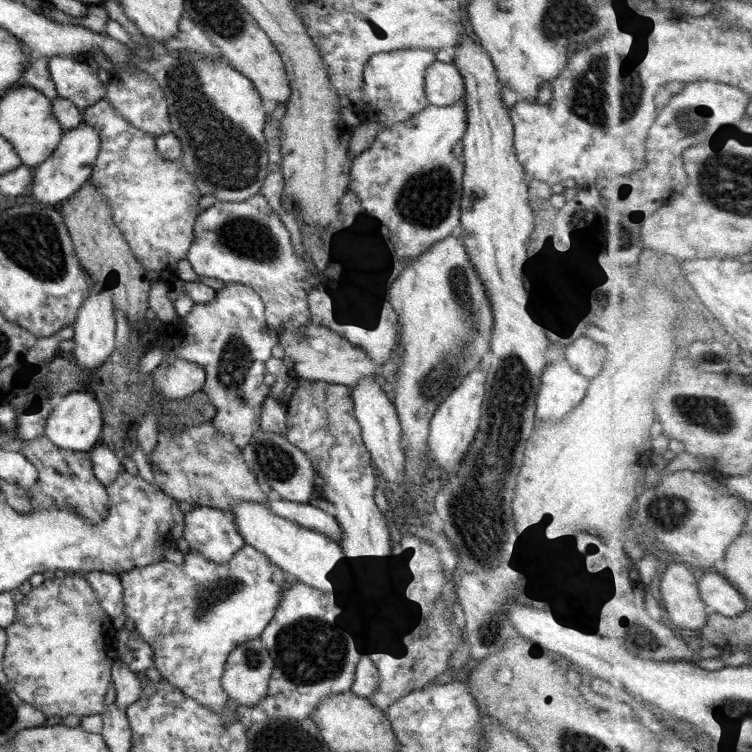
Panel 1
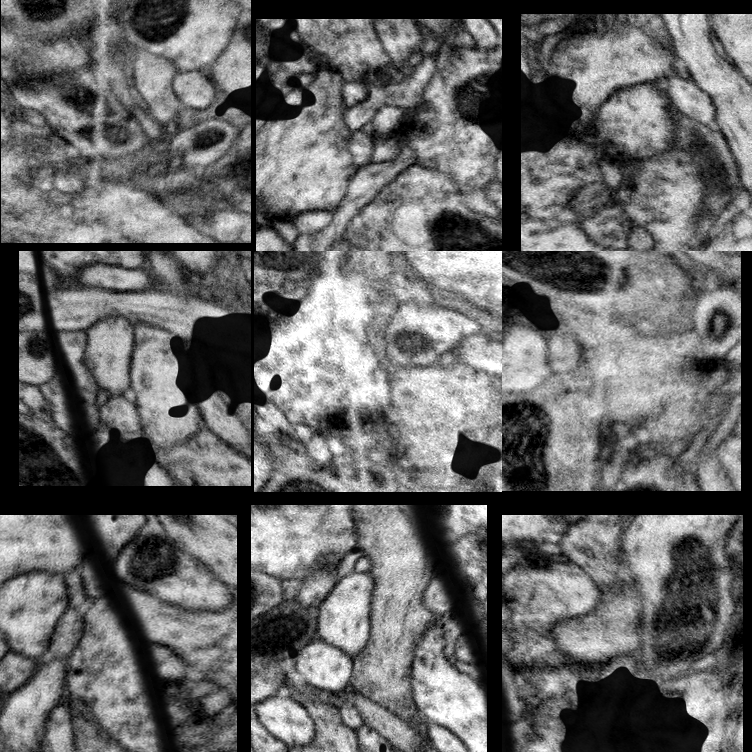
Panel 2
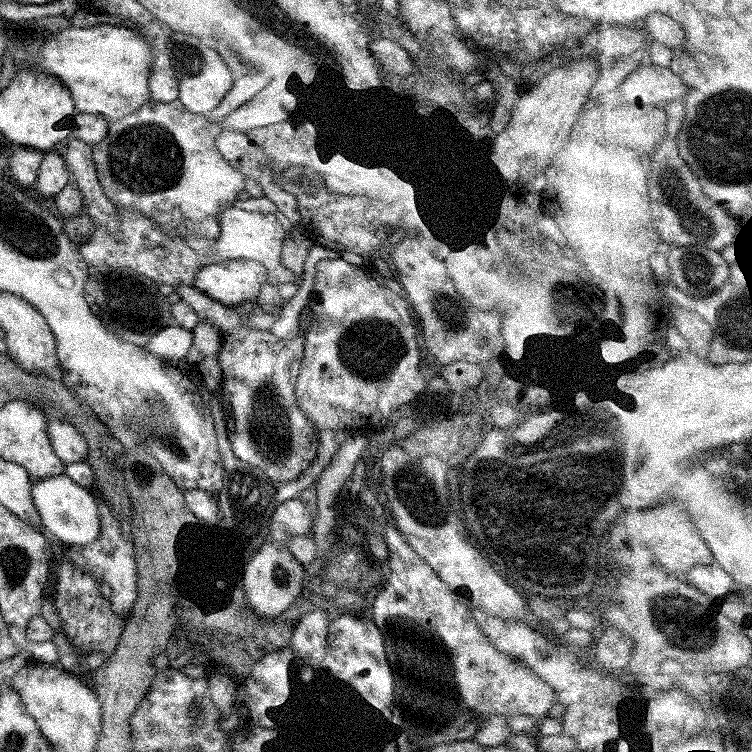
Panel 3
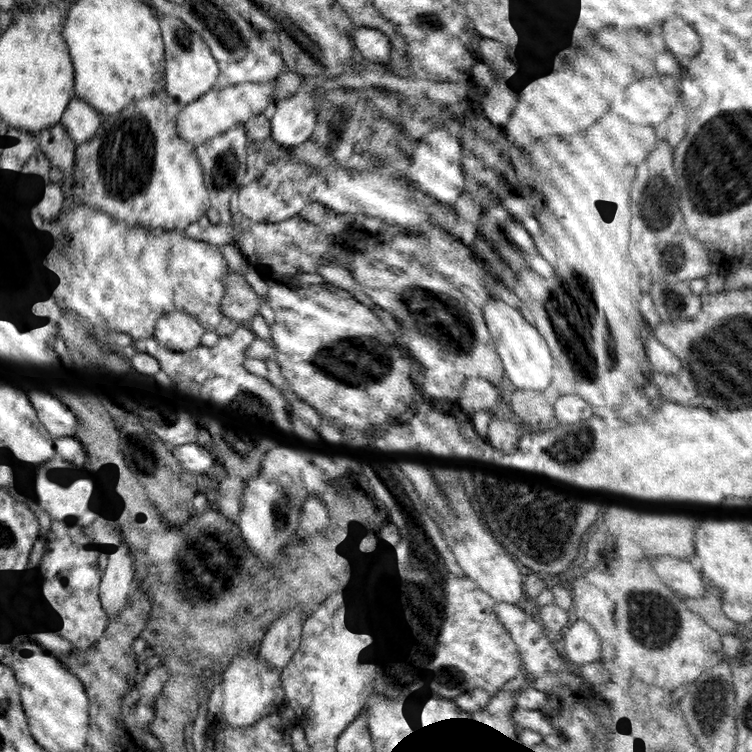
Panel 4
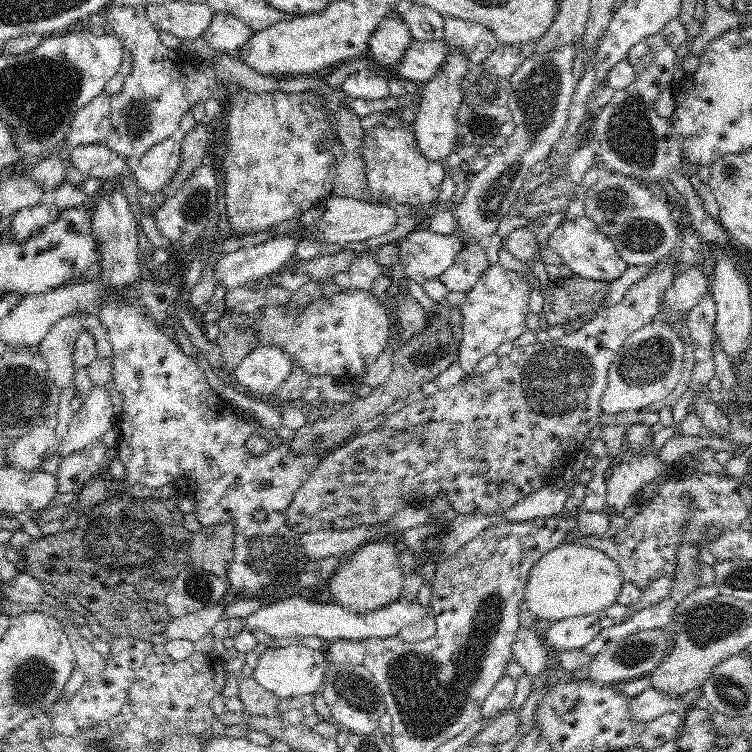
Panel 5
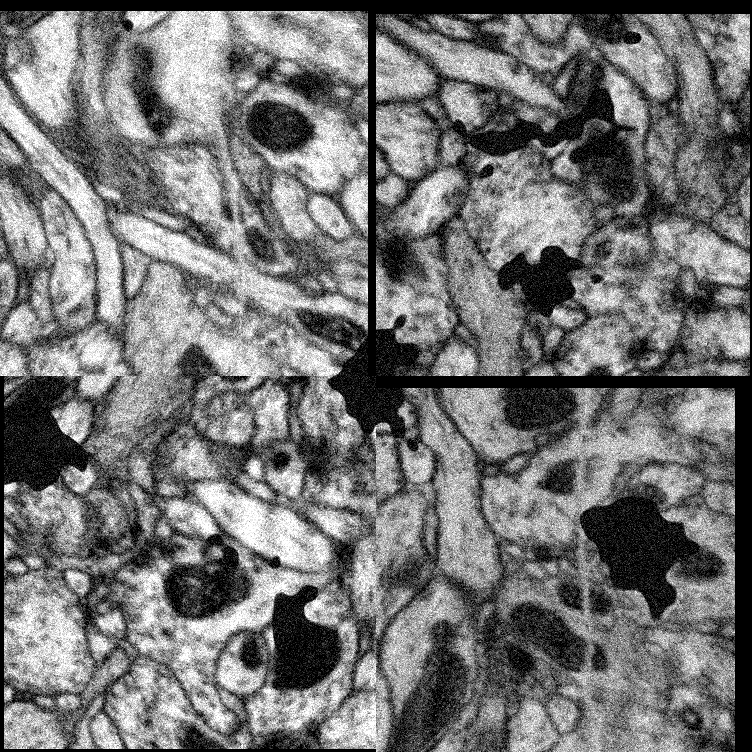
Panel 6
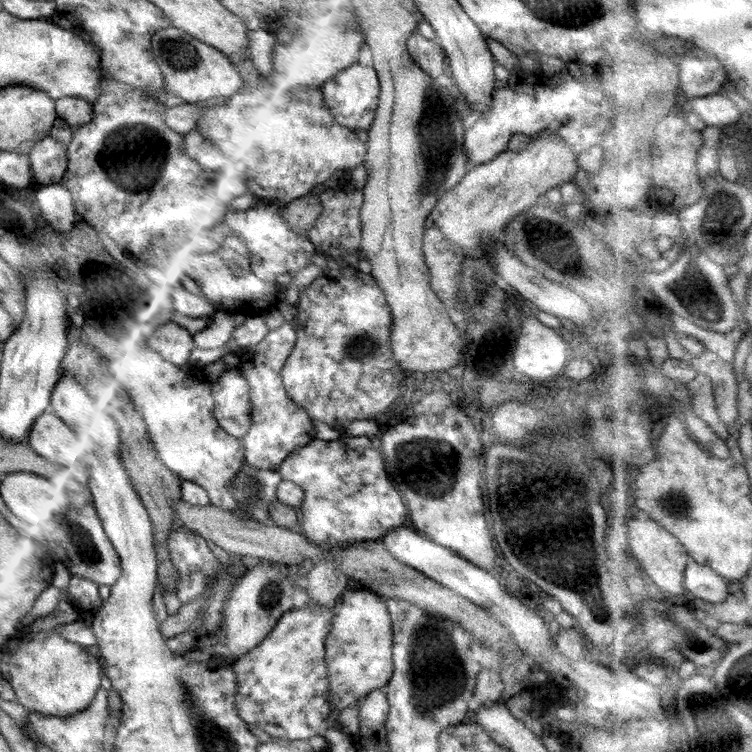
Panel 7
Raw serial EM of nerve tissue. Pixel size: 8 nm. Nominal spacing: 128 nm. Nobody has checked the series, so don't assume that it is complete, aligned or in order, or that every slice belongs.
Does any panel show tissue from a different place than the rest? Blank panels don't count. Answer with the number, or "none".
5

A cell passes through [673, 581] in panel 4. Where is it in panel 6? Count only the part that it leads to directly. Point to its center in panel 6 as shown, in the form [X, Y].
[331, 216]

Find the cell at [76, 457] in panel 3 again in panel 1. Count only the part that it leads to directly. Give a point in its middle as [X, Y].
[75, 423]

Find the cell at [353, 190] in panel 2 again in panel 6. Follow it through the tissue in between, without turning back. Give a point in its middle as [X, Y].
[120, 662]

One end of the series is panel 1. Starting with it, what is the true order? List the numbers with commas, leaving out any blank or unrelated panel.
1, 6, 2, 7, 3, 4

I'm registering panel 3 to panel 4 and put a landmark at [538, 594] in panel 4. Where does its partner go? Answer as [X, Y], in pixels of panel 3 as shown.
[545, 613]

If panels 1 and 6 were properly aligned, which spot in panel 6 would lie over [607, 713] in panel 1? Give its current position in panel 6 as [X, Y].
[234, 334]

